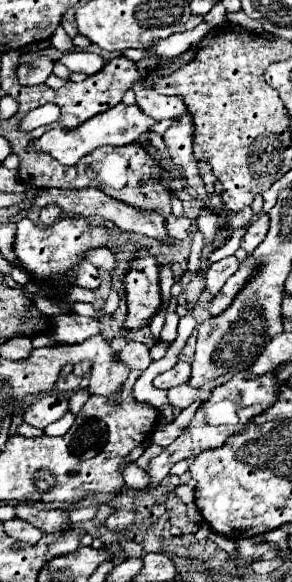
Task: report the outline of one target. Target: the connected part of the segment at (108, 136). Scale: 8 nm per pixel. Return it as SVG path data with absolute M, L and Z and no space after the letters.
M115 105L103 113L97 113L95 117L87 119L85 123L81 123L79 127L75 129L51 129L47 131L39 141L35 141L35 149L39 151L47 151L51 153L59 163L71 167L75 165L81 157L89 155L91 151L95 151L97 147L103 147L103 145L111 145L111 147L121 147L121 145L129 145L129 143L135 143L141 133L149 131L149 127L155 123L153 117L147 117L137 105Z

